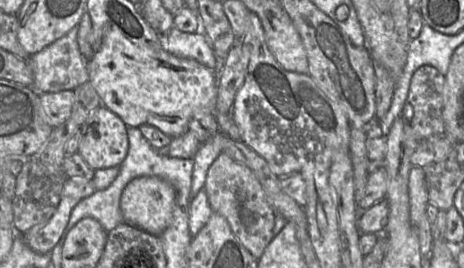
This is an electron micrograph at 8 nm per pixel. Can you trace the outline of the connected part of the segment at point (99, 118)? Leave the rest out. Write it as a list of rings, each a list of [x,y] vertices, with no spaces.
[[[104,106],[94,109],[82,128],[77,153],[94,170],[119,167],[128,152],[128,127]]]

